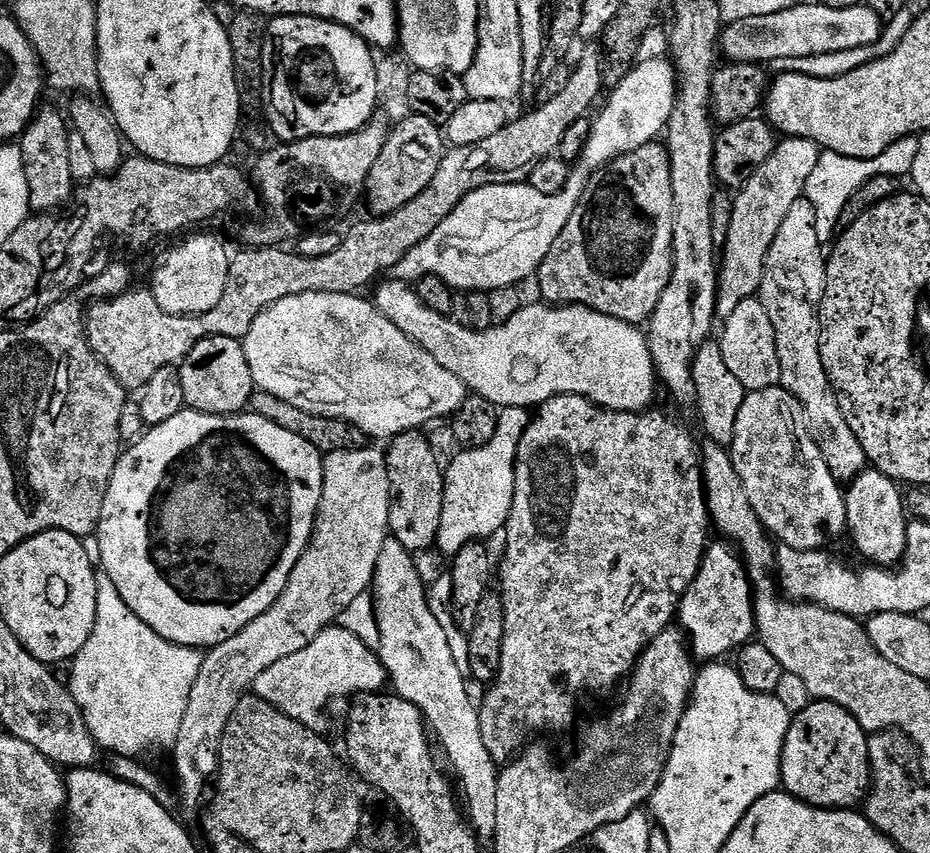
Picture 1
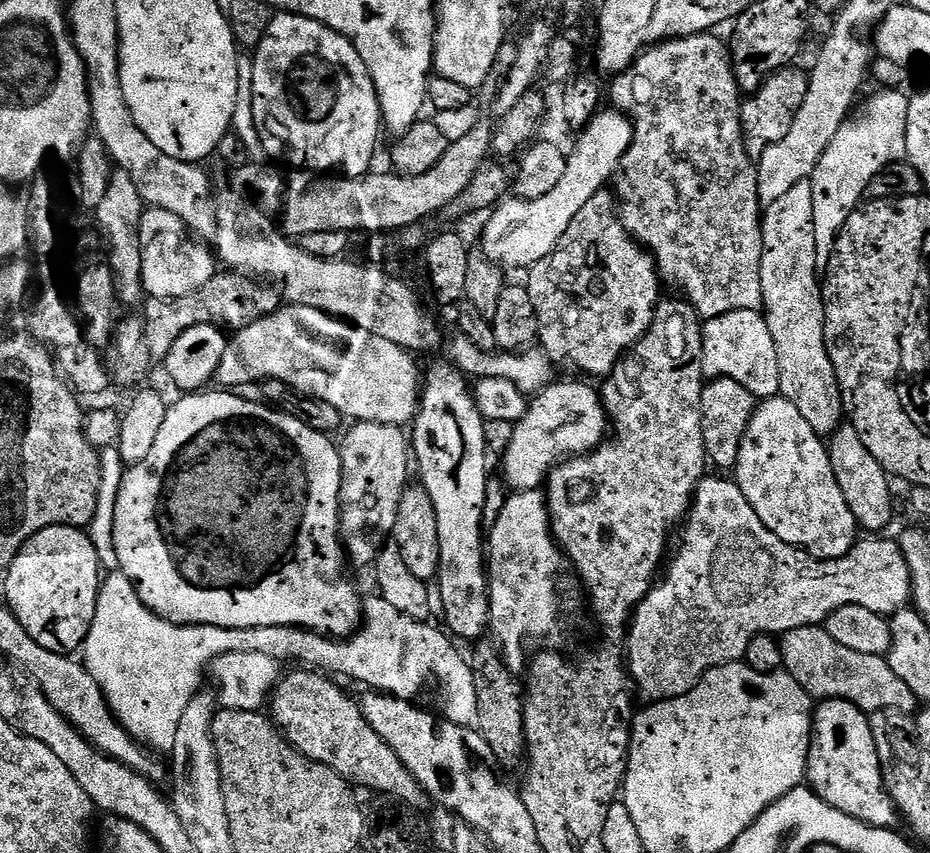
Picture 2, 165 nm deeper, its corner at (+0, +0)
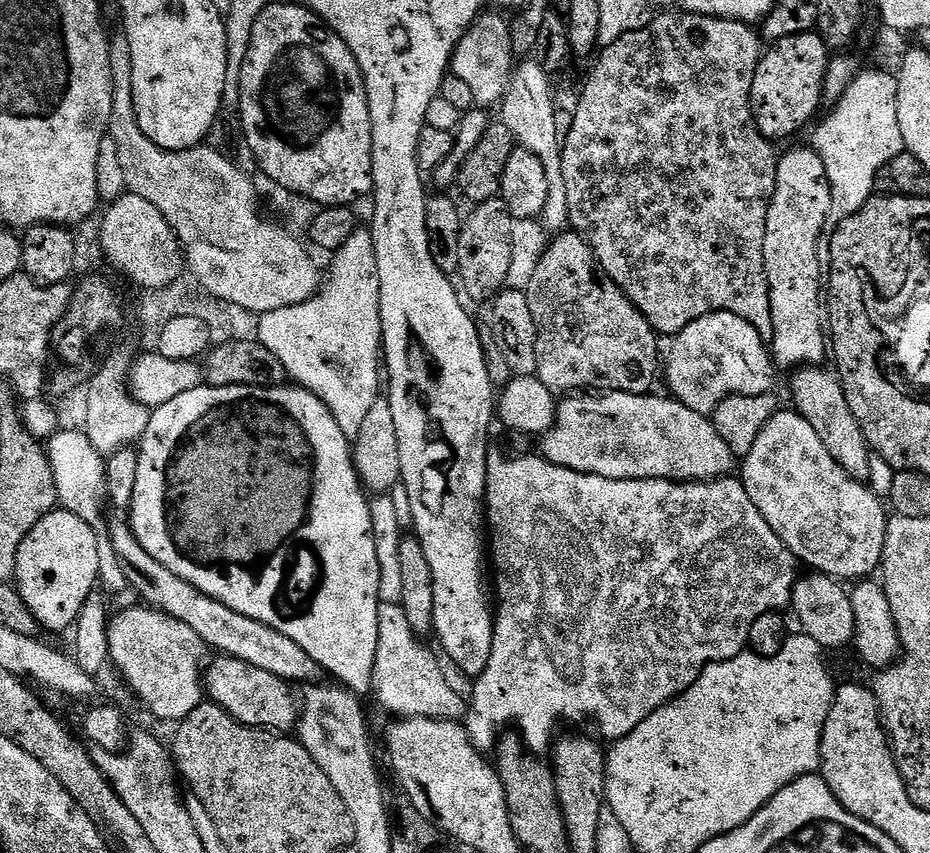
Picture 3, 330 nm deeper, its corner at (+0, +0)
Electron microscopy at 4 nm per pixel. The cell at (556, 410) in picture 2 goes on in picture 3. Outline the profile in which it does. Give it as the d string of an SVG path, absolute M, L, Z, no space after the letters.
M629 392L569 395L559 401L556 421L552 423L551 430L543 433L538 444L539 451L544 459L549 460L554 466L611 480L703 482L727 477L731 473L728 471L732 468L734 457L730 446L722 442L711 419L682 406L682 402L667 395L656 395L635 396Z

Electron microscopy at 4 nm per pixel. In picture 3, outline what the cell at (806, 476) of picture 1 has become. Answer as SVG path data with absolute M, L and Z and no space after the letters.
M777 410L770 422L762 426L762 434L758 434L750 454L743 456L742 464L744 489L746 494L750 494L750 502L758 506L770 530L778 534L780 541L796 555L801 565L809 564L812 567L809 569L840 582L856 582L871 577L868 575L879 569L889 513L882 500L880 505L879 498L870 489L864 488L868 486L846 474L846 470L842 470L842 466L830 458L826 446L822 446L818 434L814 434L806 418L802 418L795 410Z

